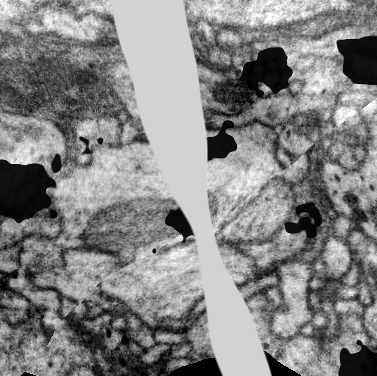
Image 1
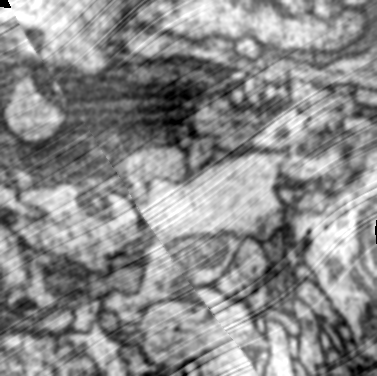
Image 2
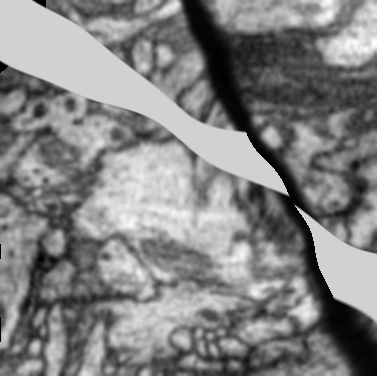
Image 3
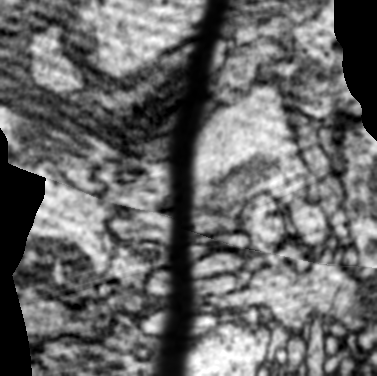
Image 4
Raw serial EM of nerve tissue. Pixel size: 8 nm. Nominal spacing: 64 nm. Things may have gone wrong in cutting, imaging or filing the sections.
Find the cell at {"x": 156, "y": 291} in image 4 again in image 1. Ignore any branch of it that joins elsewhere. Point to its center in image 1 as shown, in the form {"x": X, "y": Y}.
{"x": 5, "y": 263}

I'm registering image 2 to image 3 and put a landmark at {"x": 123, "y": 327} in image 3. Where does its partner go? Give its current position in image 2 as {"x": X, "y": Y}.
{"x": 254, "y": 333}

